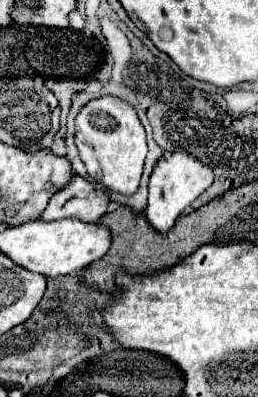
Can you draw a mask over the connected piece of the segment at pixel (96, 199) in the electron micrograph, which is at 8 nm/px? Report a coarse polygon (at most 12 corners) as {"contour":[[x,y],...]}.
{"contour":[[77,173],[53,193],[41,221],[95,223],[109,197]]}

